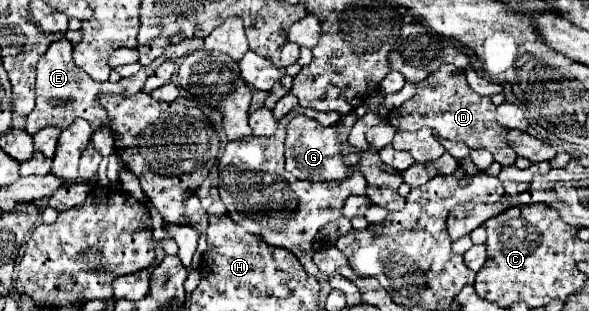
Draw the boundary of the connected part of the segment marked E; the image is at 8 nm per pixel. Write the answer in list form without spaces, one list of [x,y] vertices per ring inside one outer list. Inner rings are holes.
[[[192,38],[185,39],[176,45],[172,45],[166,52],[155,59],[151,64],[145,66],[141,71],[135,75],[122,78],[117,83],[111,81],[93,81],[85,71],[81,71],[73,57],[71,57],[71,49],[73,45],[67,39],[55,41],[49,45],[49,49],[45,51],[45,55],[39,59],[37,63],[37,101],[35,101],[35,109],[25,117],[25,127],[23,131],[29,135],[35,135],[39,129],[45,127],[59,127],[65,129],[67,125],[71,125],[73,119],[83,117],[91,123],[93,129],[101,127],[101,125],[109,125],[109,117],[107,111],[103,109],[103,105],[99,103],[99,95],[101,93],[117,93],[117,95],[134,95],[140,92],[149,75],[151,75],[164,61],[174,61],[177,58],[185,57],[193,51],[201,50],[203,47],[203,39]],[[51,99],[61,99],[63,105],[51,105]]]

